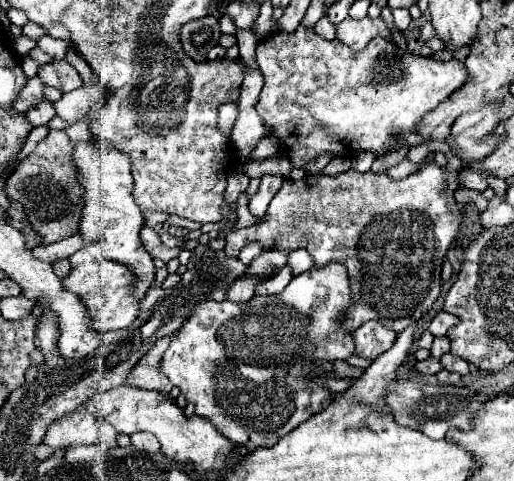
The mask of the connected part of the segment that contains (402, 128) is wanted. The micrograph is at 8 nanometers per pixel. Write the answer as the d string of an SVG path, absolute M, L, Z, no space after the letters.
M298 25L292 35L280 31L258 43L256 65L264 75L264 87L256 107L262 107L260 117L266 123L266 135L276 133L282 147L294 151L290 157L294 167L304 167L320 153L340 155L340 145L350 147L352 151L374 151L376 155L392 151L388 139L396 137L406 139L408 145L420 145L422 135L416 131L418 121L468 81L466 65L460 59L440 63L430 57L418 57L400 51L382 37L374 37L366 49L354 53L338 39L328 41L314 29L304 29L304 25Z

